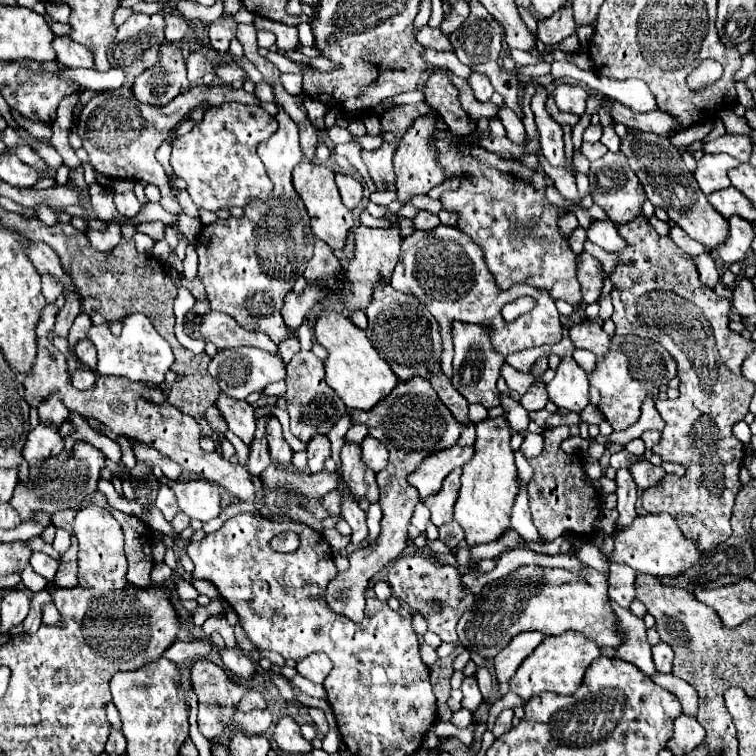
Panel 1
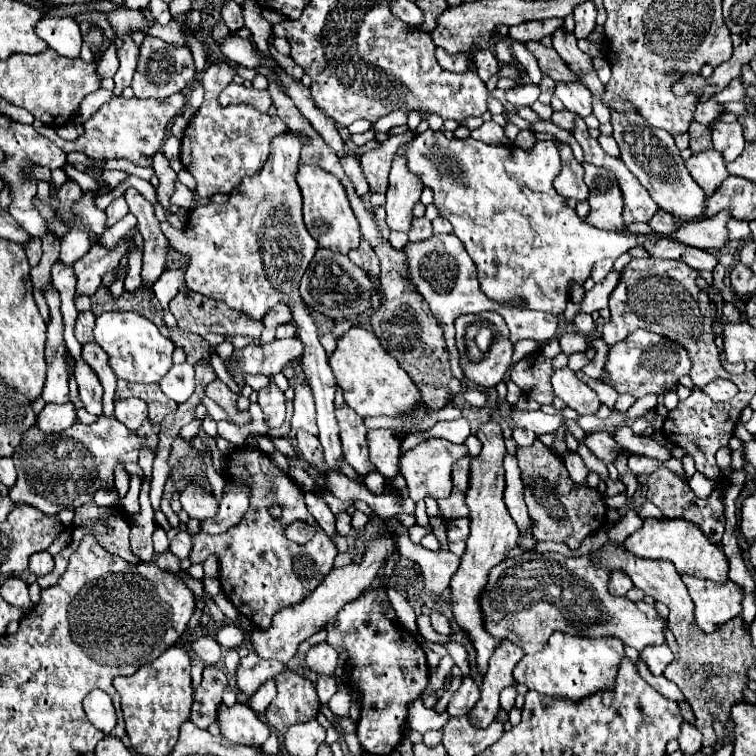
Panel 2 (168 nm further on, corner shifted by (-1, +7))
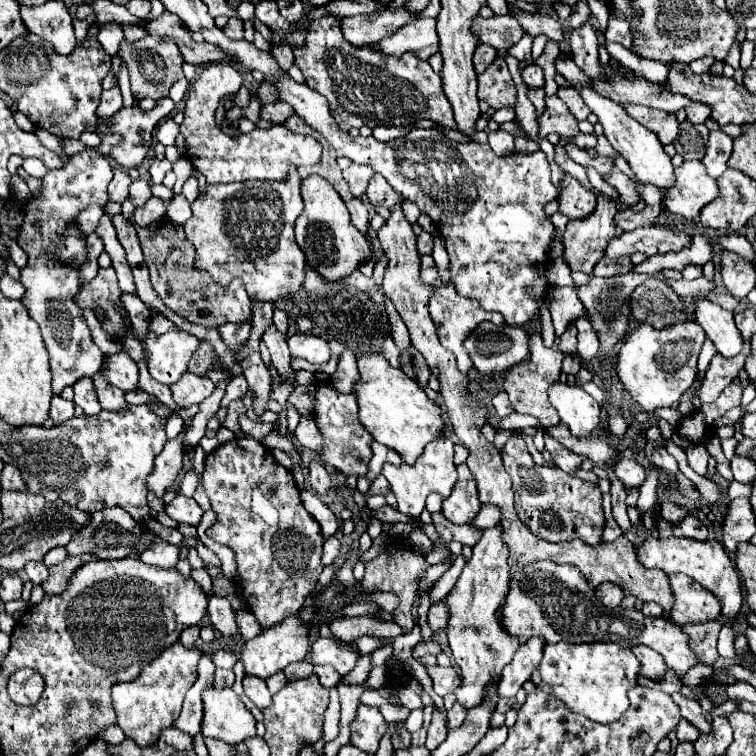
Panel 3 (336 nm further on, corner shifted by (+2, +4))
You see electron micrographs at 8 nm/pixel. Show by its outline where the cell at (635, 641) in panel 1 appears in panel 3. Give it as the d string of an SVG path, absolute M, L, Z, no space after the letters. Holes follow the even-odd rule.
M674 693L672 697L674 697L674 701L676 701L678 707L680 707L680 715L682 715L686 721L690 721L702 735L708 735L708 733L712 731L712 725L704 719L702 709L700 709L700 705L698 705L696 699L684 697L682 693Z

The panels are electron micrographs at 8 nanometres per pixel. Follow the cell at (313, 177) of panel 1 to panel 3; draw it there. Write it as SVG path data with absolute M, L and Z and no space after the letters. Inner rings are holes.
M314 175L304 179L302 199L304 211L296 219L296 241L306 255L306 263L316 269L324 277L324 281L340 281L372 257L372 247L366 235L354 229L350 213L346 213L346 205L342 205L342 199L338 197L338 193L334 193L328 181L322 181L322 177Z

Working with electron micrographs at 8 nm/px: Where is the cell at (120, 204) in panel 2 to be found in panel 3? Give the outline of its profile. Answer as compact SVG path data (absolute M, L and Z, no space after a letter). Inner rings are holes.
M114 167L114 179L110 181L108 185L108 197L110 201L116 201L116 203L124 203L124 199L128 197L128 187L130 187L132 179L128 173L120 171L118 167Z

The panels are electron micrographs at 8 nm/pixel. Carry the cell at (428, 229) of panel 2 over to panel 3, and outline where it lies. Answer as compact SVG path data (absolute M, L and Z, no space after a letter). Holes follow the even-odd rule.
M422 231L418 235L418 251L420 251L420 255L430 255L432 253L432 243L434 243L434 237L430 233Z

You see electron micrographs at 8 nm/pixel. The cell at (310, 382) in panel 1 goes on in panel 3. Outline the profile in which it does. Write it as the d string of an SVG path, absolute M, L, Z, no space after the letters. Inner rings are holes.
M310 461L308 463L308 485L318 493L318 495L326 495L332 487L332 479L330 473L326 471L326 467L320 461Z

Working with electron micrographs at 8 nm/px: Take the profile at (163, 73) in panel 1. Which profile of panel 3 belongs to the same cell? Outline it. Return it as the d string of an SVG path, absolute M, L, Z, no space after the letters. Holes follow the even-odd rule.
M144 37L140 41L122 41L118 55L126 61L128 71L130 71L130 83L132 83L132 93L138 99L152 97L152 99L162 99L168 97L170 87L184 77L182 73L182 53L178 51L174 39L170 37Z

